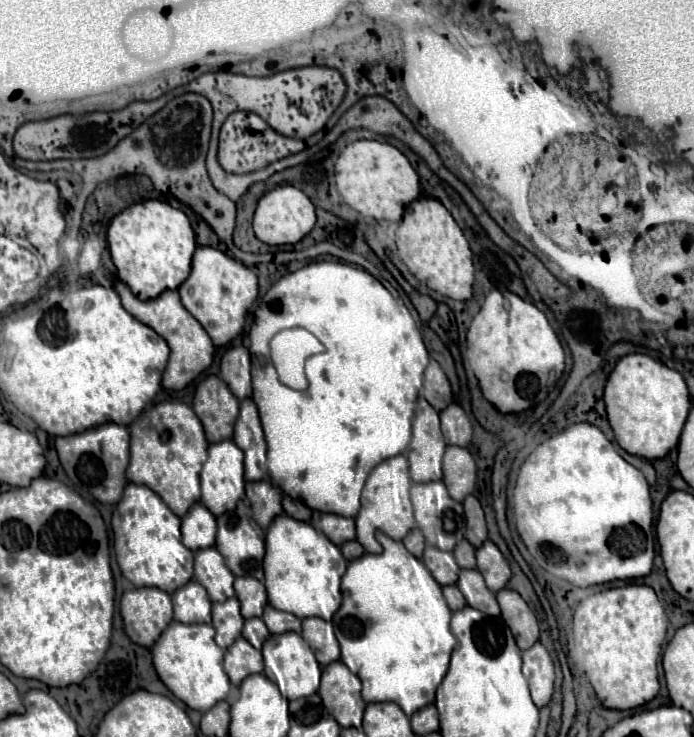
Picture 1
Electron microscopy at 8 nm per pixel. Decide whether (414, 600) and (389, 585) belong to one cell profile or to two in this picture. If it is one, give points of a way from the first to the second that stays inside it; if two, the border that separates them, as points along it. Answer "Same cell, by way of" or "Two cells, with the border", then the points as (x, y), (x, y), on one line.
Same cell, by way of (401, 589)

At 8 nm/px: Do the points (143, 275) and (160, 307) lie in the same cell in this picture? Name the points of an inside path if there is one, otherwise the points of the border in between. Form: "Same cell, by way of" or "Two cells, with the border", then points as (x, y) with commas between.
Two cells, with the border (129, 288), (131, 292), (135, 293), (137, 298), (144, 301), (155, 299), (161, 292), (166, 292), (167, 290), (177, 291)

